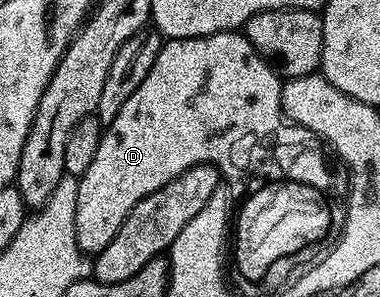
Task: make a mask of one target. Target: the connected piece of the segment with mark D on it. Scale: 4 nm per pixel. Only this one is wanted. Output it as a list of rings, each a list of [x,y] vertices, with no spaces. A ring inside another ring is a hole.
[[[222,30],[219,34],[209,34],[203,38],[171,38],[163,41],[160,52],[156,56],[156,64],[152,64],[152,68],[148,68],[148,76],[144,76],[140,88],[136,88],[136,92],[132,92],[132,96],[128,96],[124,108],[120,108],[120,112],[116,112],[116,120],[105,123],[100,148],[96,148],[96,160],[92,160],[88,172],[84,172],[78,179],[76,244],[82,249],[83,254],[97,256],[104,248],[108,248],[112,236],[116,236],[120,224],[124,224],[124,220],[130,215],[132,208],[136,208],[136,204],[140,204],[140,200],[144,200],[144,196],[152,196],[152,192],[164,188],[164,184],[168,184],[172,180],[176,180],[176,176],[188,172],[188,168],[205,162],[209,166],[230,166],[230,150],[234,150],[234,146],[238,146],[238,142],[254,142],[254,138],[262,138],[262,134],[266,134],[266,130],[270,130],[270,126],[274,126],[274,122],[278,122],[278,115],[282,113],[282,83],[283,79],[278,71],[266,61],[264,56],[260,56],[260,52],[256,52],[254,45],[246,39],[245,33],[238,30]]]

